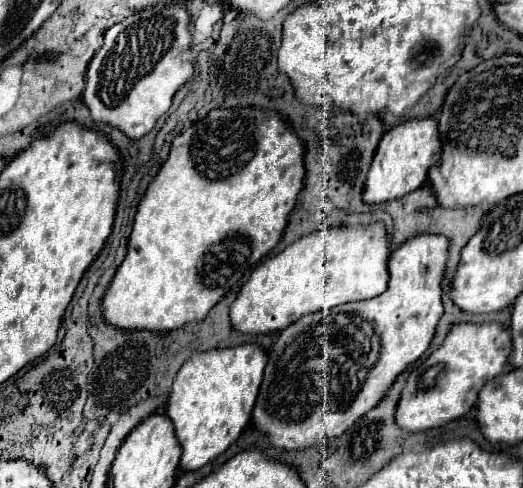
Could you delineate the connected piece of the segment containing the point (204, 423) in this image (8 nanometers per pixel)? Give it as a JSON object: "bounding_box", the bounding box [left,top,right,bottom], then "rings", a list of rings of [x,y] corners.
{"bounding_box":[167,344,267,470],"rings":[[[257,344],[197,352],[181,366],[173,382],[167,414],[173,420],[175,436],[183,448],[183,470],[199,470],[241,436],[251,420],[265,366],[267,354]]]}

